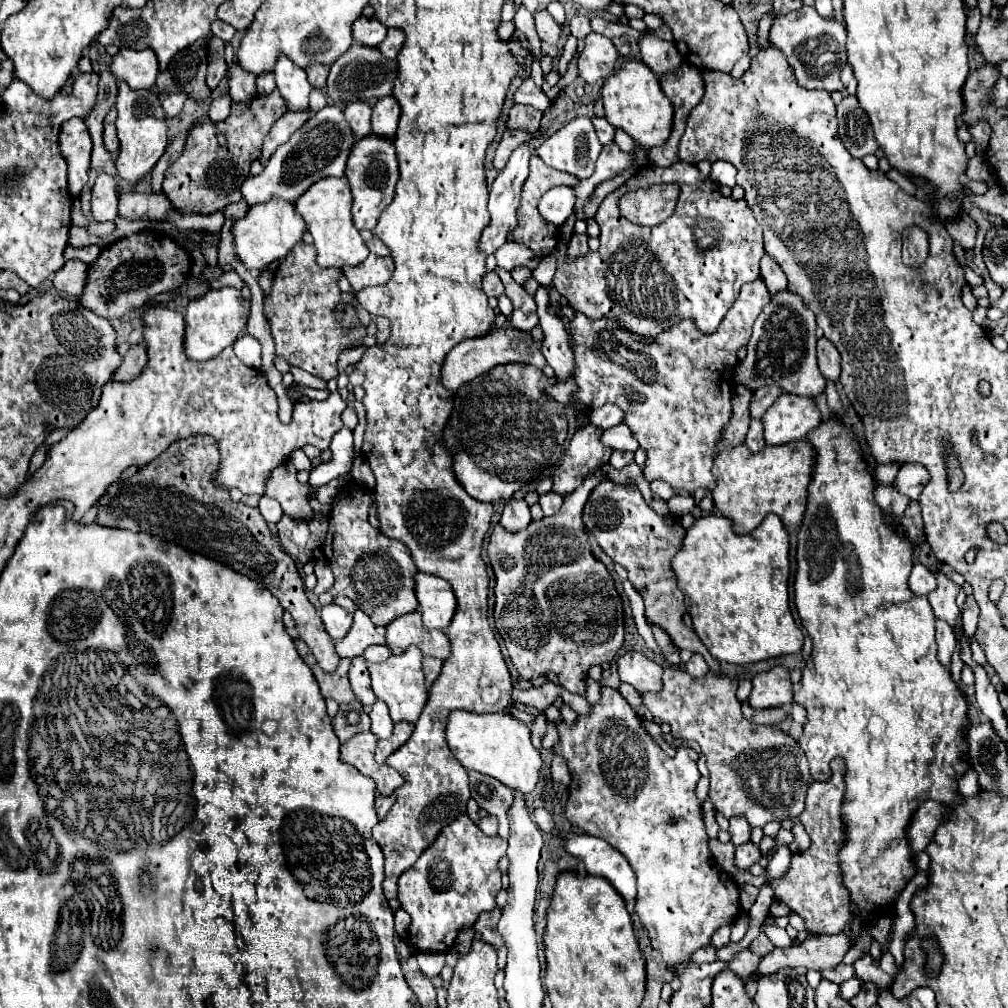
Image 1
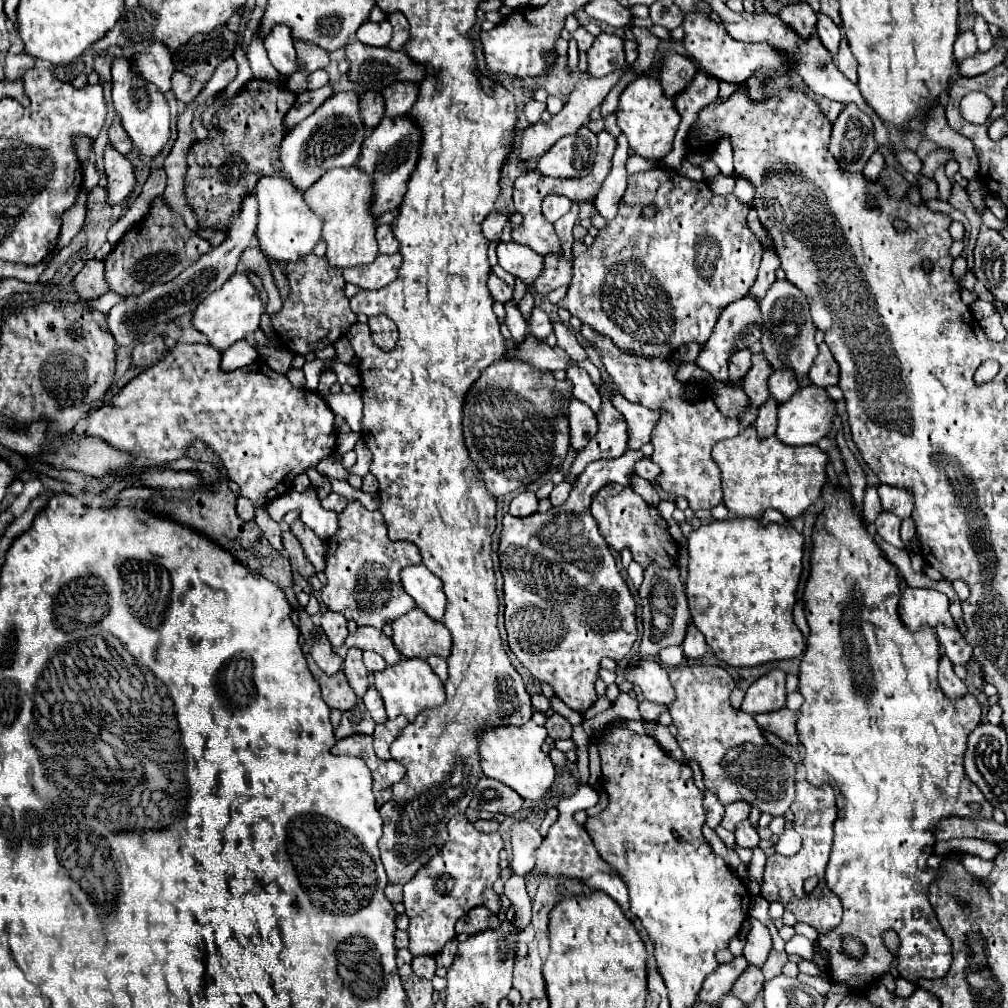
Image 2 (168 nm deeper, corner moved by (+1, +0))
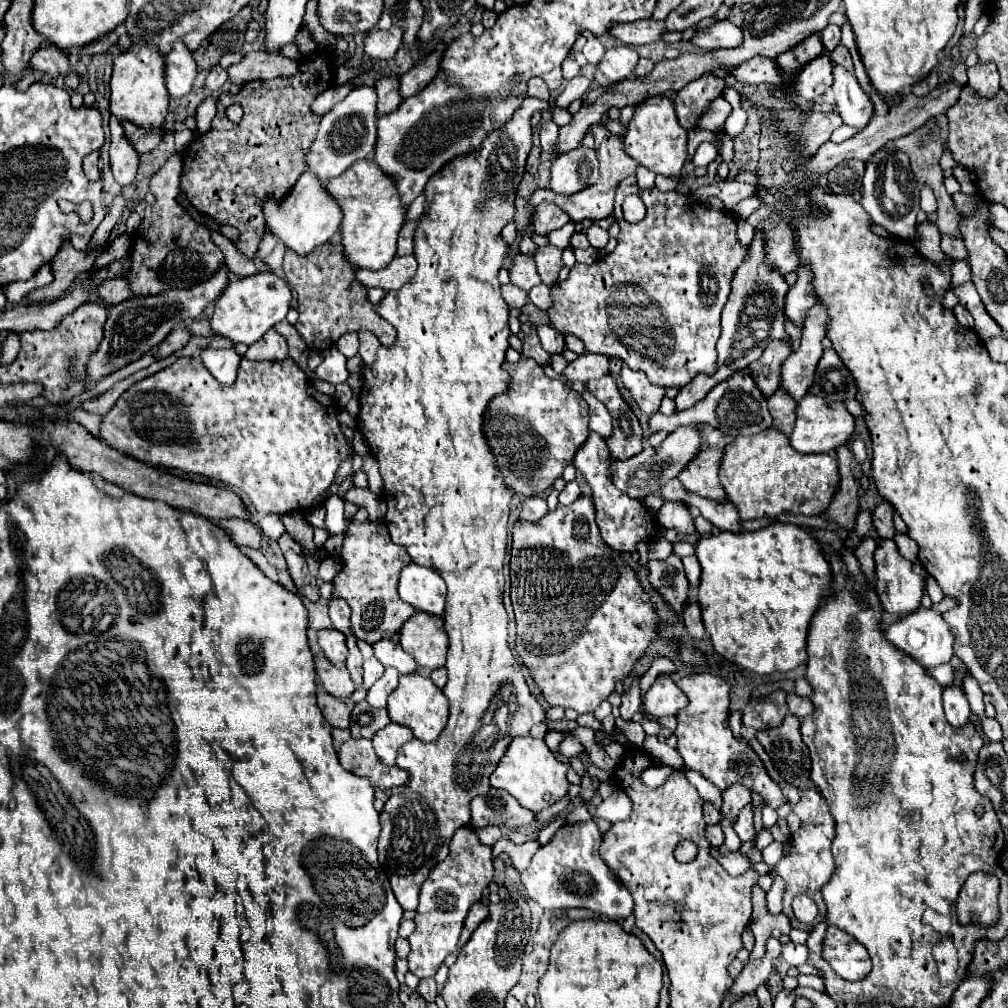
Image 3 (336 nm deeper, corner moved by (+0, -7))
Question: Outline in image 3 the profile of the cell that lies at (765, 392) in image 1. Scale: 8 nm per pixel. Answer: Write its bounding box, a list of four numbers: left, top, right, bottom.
[781,304,827,400]

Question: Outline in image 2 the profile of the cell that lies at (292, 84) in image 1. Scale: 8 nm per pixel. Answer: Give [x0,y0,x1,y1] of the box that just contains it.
[264,27,296,75]

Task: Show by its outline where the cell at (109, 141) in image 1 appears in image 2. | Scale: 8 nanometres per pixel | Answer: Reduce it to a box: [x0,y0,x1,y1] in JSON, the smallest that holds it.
[108,117,134,153]

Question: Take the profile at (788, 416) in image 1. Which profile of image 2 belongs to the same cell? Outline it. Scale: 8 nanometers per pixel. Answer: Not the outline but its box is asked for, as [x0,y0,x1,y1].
[776,385,836,445]

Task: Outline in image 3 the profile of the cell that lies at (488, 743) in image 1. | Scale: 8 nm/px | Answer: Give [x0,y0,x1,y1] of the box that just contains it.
[489,736,569,812]

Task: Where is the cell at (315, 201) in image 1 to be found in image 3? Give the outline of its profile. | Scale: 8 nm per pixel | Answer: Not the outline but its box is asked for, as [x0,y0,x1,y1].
[327,160,405,268]

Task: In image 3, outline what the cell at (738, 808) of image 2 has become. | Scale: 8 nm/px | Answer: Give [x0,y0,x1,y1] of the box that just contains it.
[721,786,751,828]

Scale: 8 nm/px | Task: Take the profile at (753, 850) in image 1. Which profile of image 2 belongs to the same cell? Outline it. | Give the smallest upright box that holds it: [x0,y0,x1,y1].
[734,819,760,849]

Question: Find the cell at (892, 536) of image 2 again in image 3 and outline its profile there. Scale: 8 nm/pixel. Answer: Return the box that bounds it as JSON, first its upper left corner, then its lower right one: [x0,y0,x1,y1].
[875,538,923,616]

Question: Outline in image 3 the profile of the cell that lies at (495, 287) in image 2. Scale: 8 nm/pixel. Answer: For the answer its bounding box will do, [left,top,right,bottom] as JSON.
[501,284,527,308]

